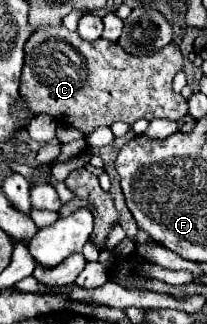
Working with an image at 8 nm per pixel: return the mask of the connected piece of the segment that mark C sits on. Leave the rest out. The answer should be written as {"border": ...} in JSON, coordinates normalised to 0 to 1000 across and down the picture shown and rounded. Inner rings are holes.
{"border":[[[314,77],[198,83],[121,139],[121,207],[101,231],[101,299],[140,312],[159,355],[227,349],[266,373],[324,373],[401,417],[488,386],[594,373],[643,386],[662,367],[758,361],[865,373],[903,355],[903,306],[826,275],[836,231],[884,207],[884,170],[845,133],[797,151],[662,176],[604,164],[517,120],[411,127]]]}

